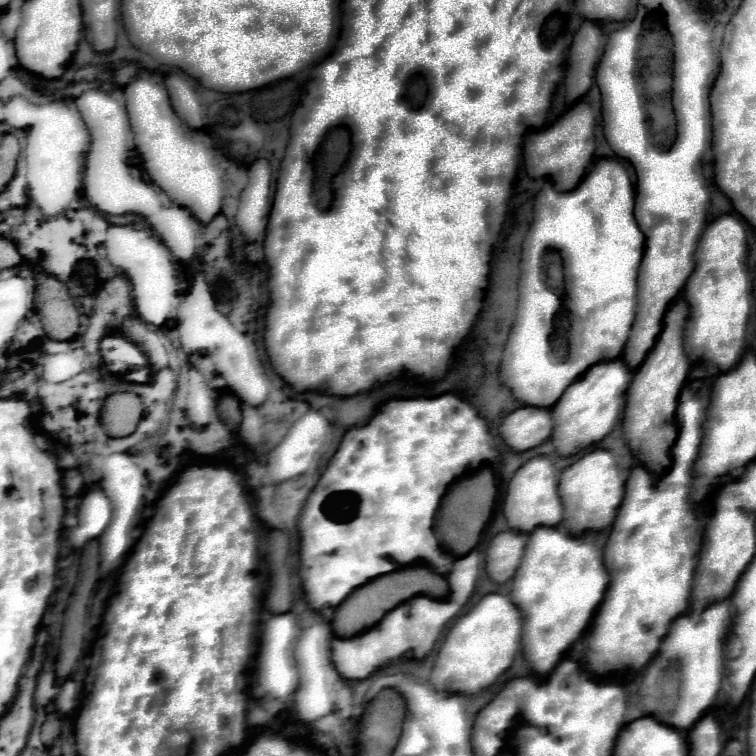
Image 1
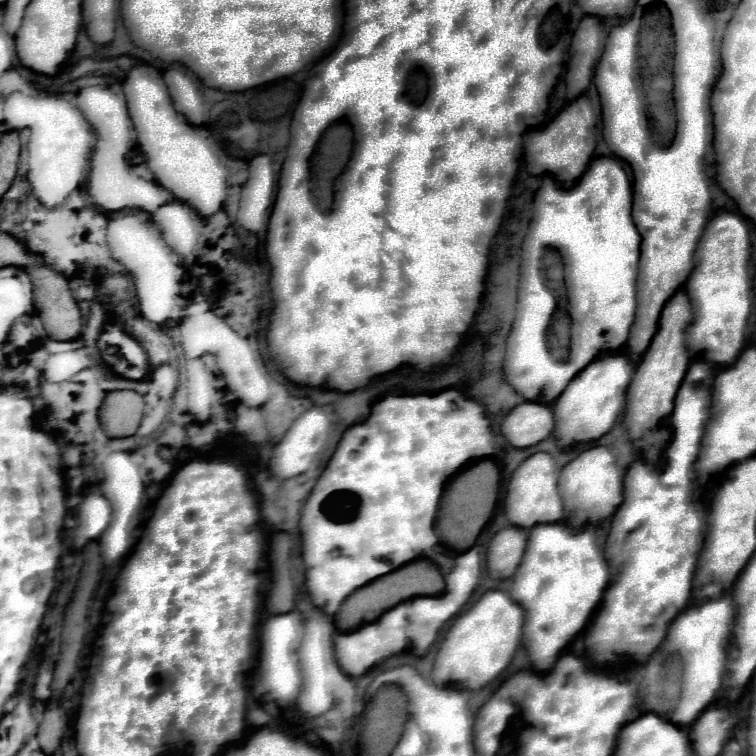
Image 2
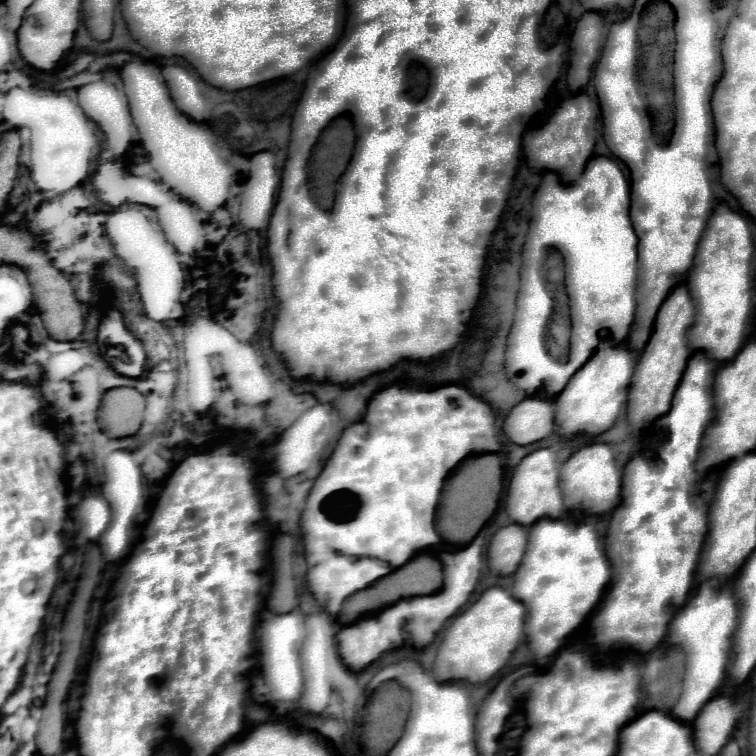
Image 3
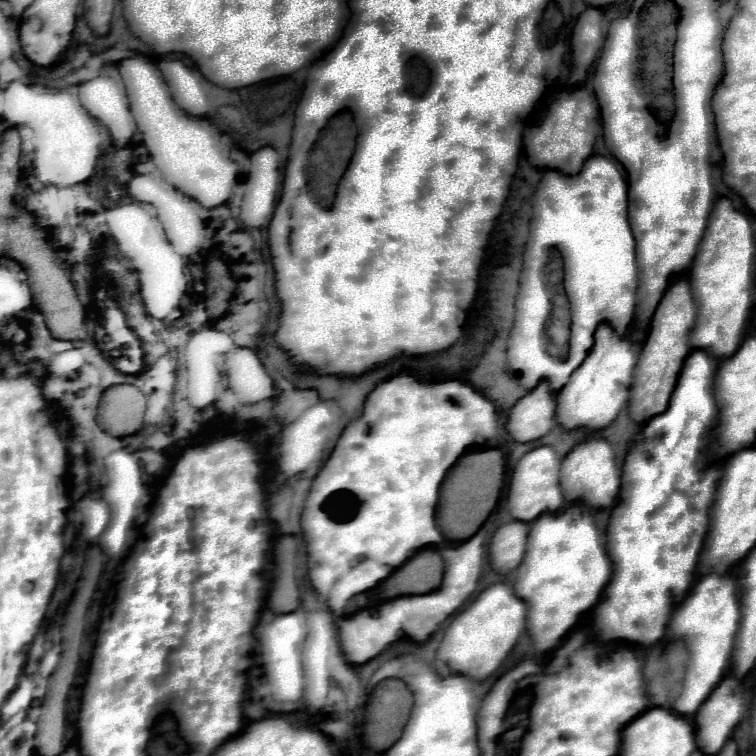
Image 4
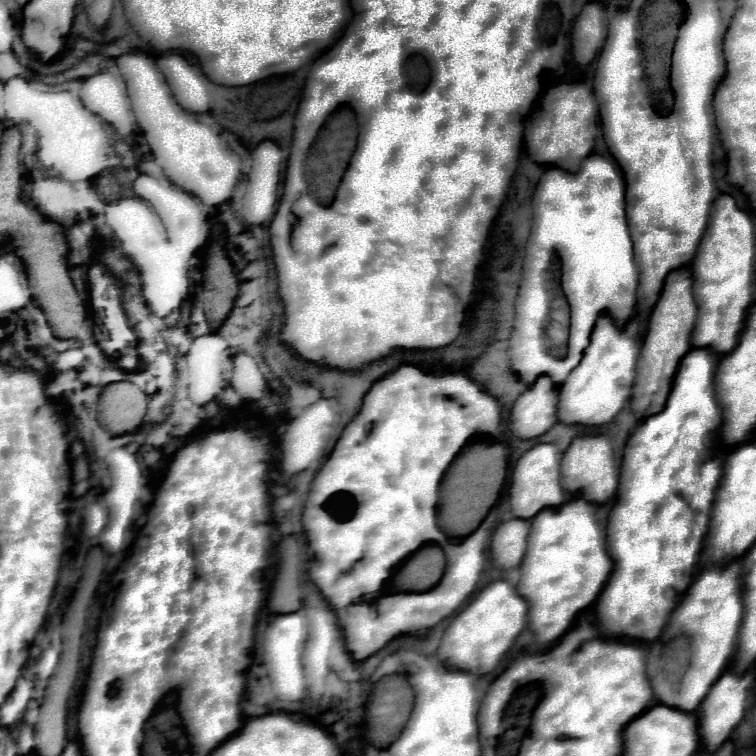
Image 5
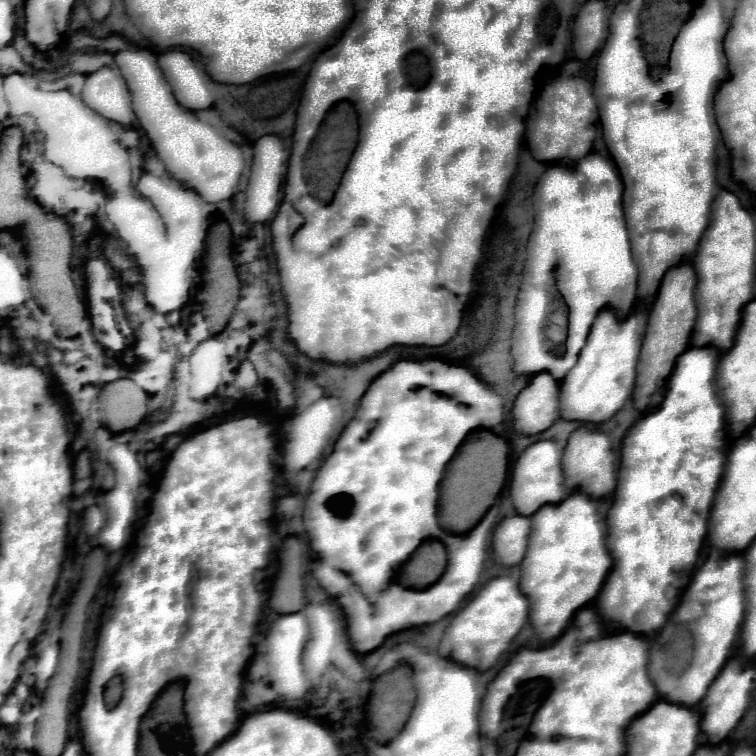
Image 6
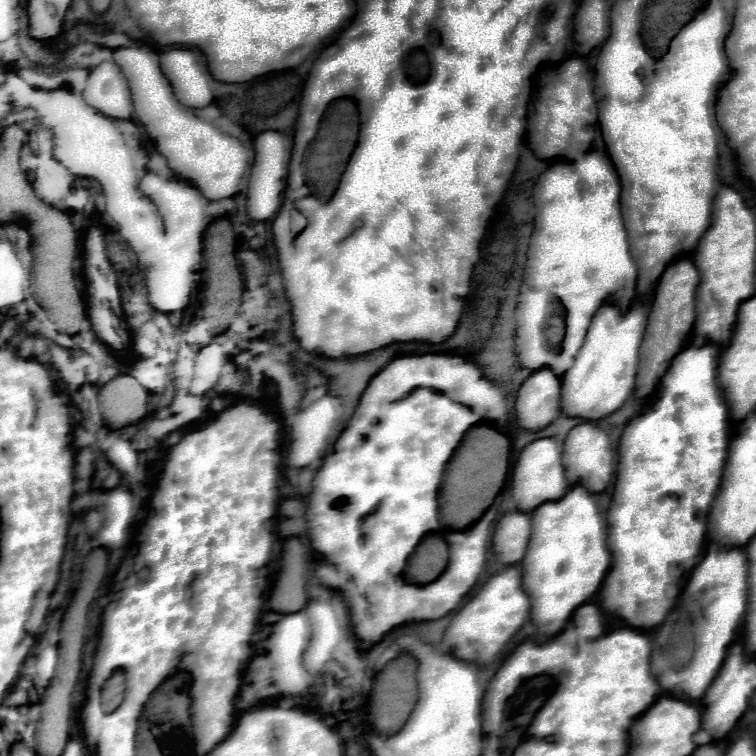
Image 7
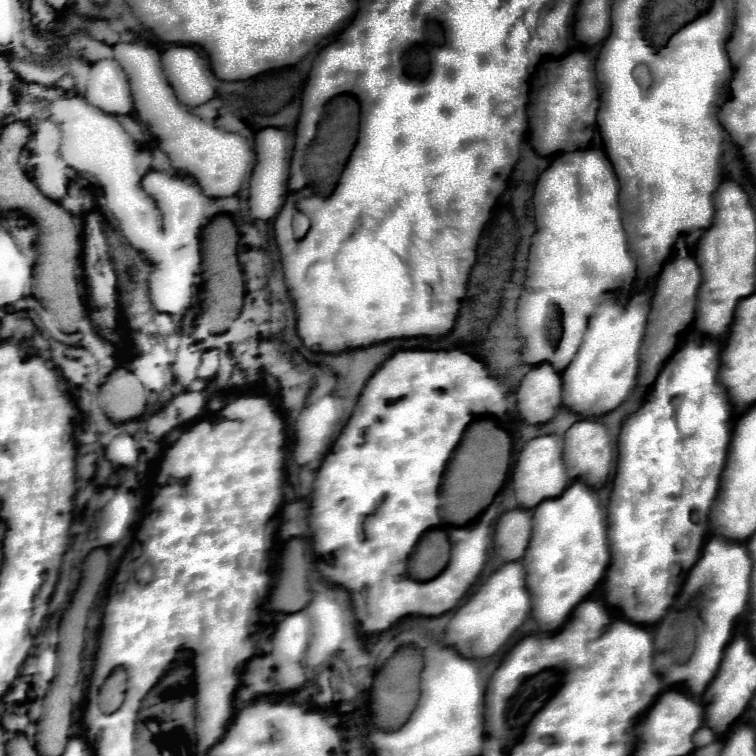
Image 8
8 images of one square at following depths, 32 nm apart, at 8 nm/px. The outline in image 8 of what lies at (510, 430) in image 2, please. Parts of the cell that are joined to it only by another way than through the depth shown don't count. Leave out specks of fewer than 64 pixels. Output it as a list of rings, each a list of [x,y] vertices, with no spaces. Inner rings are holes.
[[[550,364],[534,366],[518,388],[518,412],[524,424],[536,426],[550,422],[560,410],[562,382]]]

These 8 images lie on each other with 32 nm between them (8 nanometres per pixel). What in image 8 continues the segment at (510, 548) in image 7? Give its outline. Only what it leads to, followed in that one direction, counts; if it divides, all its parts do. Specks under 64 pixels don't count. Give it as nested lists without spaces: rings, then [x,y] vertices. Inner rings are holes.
[[[510,510],[502,514],[496,524],[494,534],[494,548],[502,562],[520,560],[526,552],[530,532],[532,532],[532,510]]]

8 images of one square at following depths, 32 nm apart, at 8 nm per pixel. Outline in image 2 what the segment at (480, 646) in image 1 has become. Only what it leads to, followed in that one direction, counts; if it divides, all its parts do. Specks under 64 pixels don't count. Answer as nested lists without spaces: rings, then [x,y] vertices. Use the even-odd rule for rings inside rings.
[[[486,592],[468,612],[460,614],[450,626],[436,654],[430,680],[434,684],[464,684],[468,690],[480,690],[494,682],[510,664],[520,646],[522,608],[506,592]]]

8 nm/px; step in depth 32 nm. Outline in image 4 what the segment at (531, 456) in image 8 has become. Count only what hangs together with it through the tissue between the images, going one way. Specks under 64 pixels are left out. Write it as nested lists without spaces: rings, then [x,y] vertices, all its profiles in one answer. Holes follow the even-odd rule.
[[[540,446],[524,454],[516,464],[510,480],[510,490],[508,490],[510,516],[514,520],[532,522],[536,520],[536,516],[540,516],[540,512],[560,512],[560,508],[564,508],[564,498],[560,492],[558,474],[560,474],[560,460],[552,446]]]

